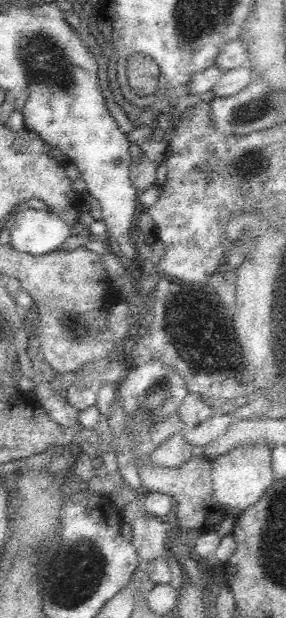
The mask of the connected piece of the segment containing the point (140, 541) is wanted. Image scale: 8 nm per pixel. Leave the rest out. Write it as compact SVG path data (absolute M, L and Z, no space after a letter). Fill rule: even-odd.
M137 513L131 522L132 539L140 560L154 560L168 554L168 527L154 516Z

